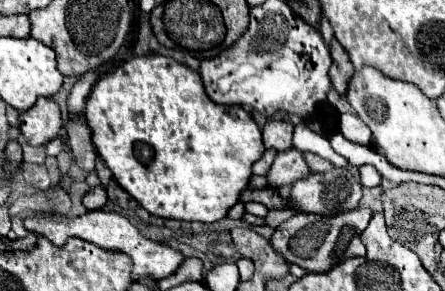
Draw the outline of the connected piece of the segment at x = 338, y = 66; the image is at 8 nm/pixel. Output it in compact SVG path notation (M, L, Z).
M334 38L330 42L330 54L332 54L332 68L330 68L330 78L332 78L332 86L338 90L338 94L346 94L346 82L350 78L350 74L354 72L354 66L348 58L348 52L340 46L340 42Z

